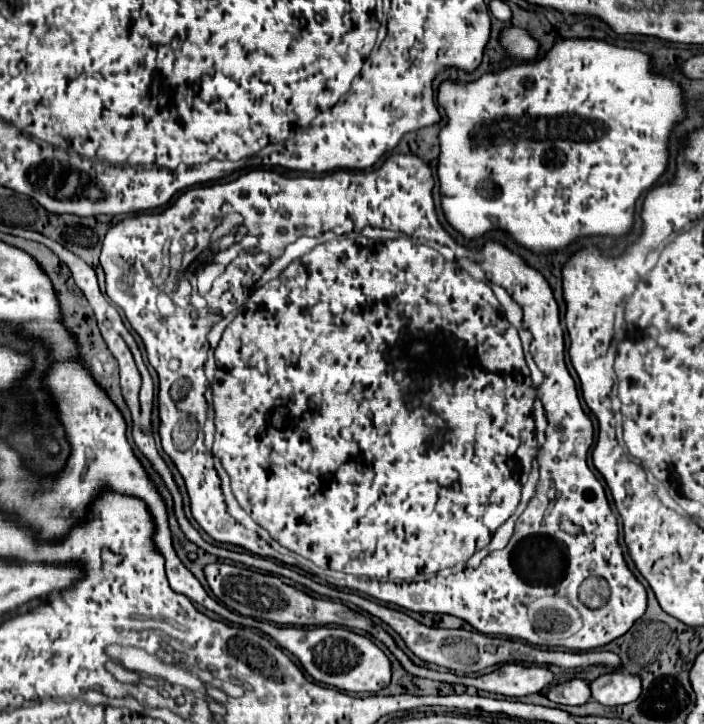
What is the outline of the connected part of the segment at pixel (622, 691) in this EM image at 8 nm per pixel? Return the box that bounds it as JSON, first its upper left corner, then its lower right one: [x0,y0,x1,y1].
[590,673,642,707]

